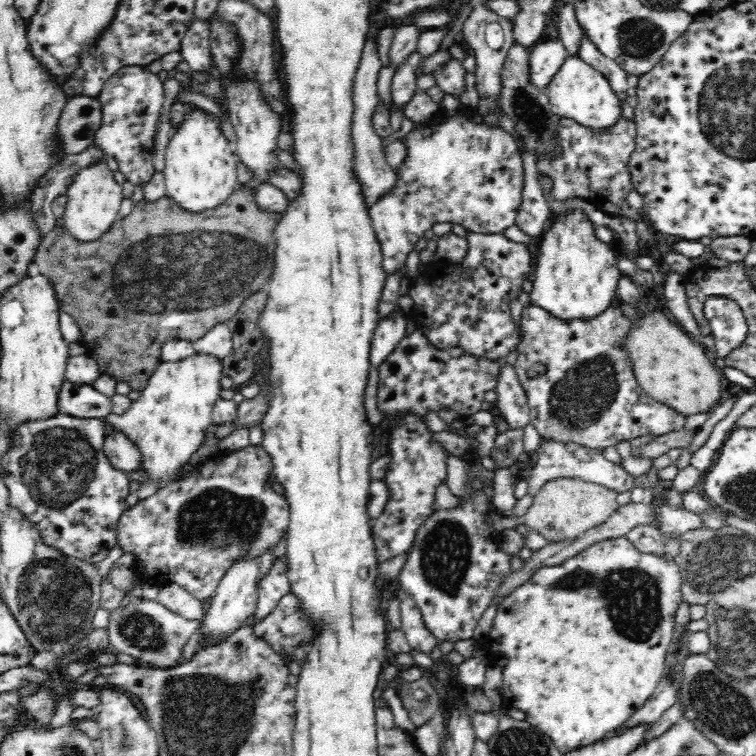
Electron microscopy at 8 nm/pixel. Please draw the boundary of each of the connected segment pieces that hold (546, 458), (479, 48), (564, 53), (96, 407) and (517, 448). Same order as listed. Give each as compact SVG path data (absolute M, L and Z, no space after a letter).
M541 438L539 447L533 455L533 469L530 479L527 480L527 493L518 499L512 509L512 515L518 518L524 516L528 512L528 508L532 503L534 494L540 490L540 486L544 486L550 480L563 477L578 477L585 482L600 484L606 488L613 488L618 492L632 491L635 486L635 477L624 471L622 465L616 465L608 461L599 450L588 448L583 444L575 442L560 442L553 438Z
M481 2L473 8L468 18L463 22L462 32L468 46L471 46L474 51L477 62L477 67L474 72L477 94L480 98L495 98L500 94L500 90L502 90L500 76L504 61L506 60L510 47L515 43L512 21L494 13Z
M558 37L540 40L530 48L530 76L532 84L545 89L552 76L560 70L570 56L564 43Z
M65 379L58 392L58 408L59 412L72 416L103 418L112 412L112 401L92 384L76 384Z
M508 428L497 436L495 444L496 446L490 451L489 456L495 463L496 468L506 467L514 469L514 464L523 453L524 429Z

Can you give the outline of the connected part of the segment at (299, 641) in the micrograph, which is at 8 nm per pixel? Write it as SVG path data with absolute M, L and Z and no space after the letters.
M292 593L283 596L272 614L259 620L253 627L255 635L266 640L276 652L282 653L284 659L287 657L294 658L292 654L297 647L304 646L307 648L310 646L310 640L314 636L312 627L306 623L306 619L298 607L298 599Z

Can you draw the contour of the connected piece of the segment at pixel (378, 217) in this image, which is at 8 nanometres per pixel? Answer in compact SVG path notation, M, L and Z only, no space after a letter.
M463 105L454 112L446 112L440 107L433 116L415 123L414 129L400 140L406 144L407 154L394 171L398 172L394 186L370 207L370 219L382 245L384 271L390 276L405 272L408 254L438 222L459 224L466 231L482 235L503 234L506 228L516 224L524 194L525 170L520 143L506 128L498 123L483 122L477 111L472 112Z

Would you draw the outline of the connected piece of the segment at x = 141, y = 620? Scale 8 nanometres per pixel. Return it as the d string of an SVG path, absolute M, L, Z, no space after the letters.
M134 598L126 606L120 606L110 612L106 630L109 644L115 653L122 652L140 658L143 666L165 669L184 662L182 648L198 630L198 626L200 626L199 620L188 620L157 600Z

